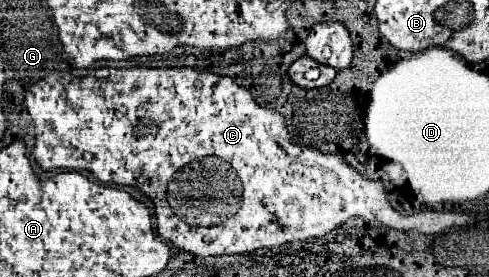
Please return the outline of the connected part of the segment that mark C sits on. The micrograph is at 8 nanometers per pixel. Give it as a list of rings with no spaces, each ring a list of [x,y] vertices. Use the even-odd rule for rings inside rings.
[[[130,68],[112,70],[108,78],[76,78],[68,72],[58,72],[42,78],[28,90],[26,108],[36,128],[32,156],[42,172],[58,168],[88,170],[102,184],[138,188],[154,204],[160,238],[194,256],[246,254],[256,248],[326,236],[352,216],[362,216],[372,226],[384,224],[386,228],[418,230],[422,234],[436,234],[454,224],[472,222],[470,216],[454,212],[398,214],[390,206],[382,182],[364,180],[340,154],[324,156],[320,150],[302,145],[302,152],[292,160],[274,142],[291,139],[282,114],[258,106],[252,94],[234,84],[232,78],[210,74],[208,70]],[[84,154],[92,154],[92,160]]]

